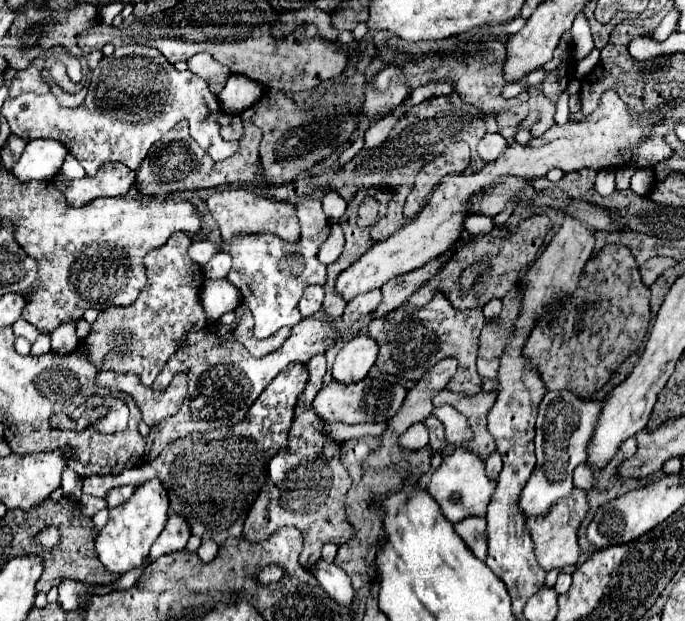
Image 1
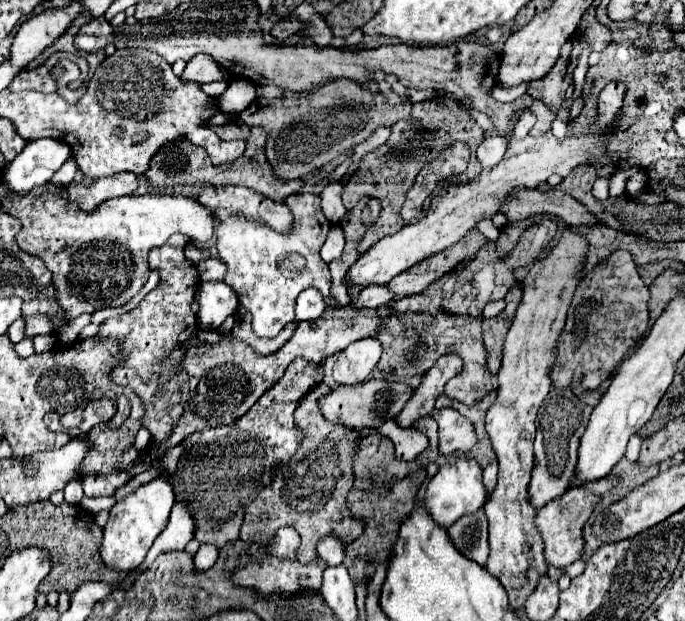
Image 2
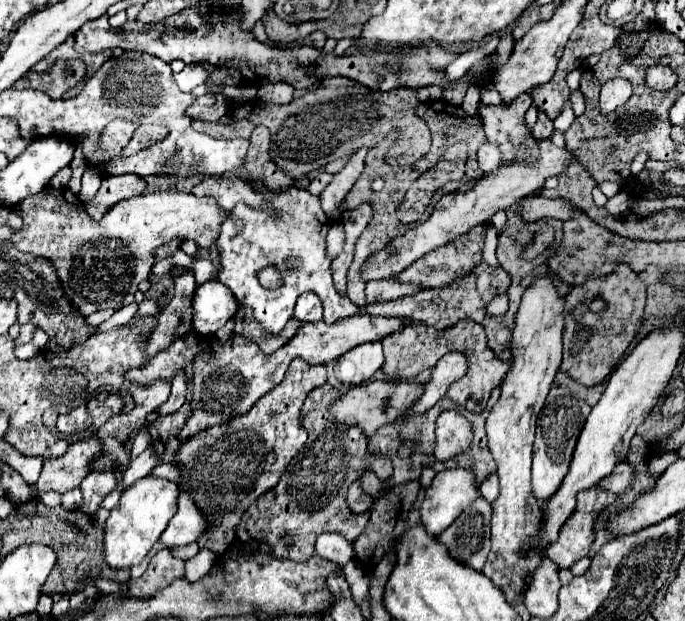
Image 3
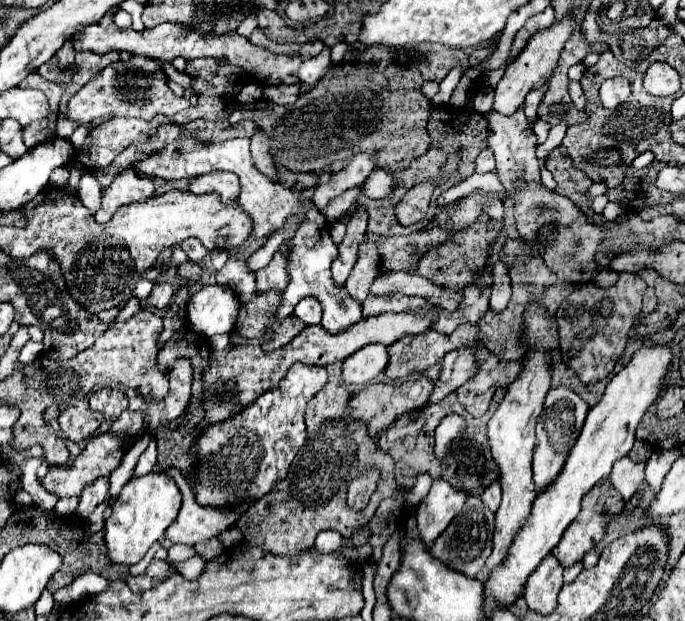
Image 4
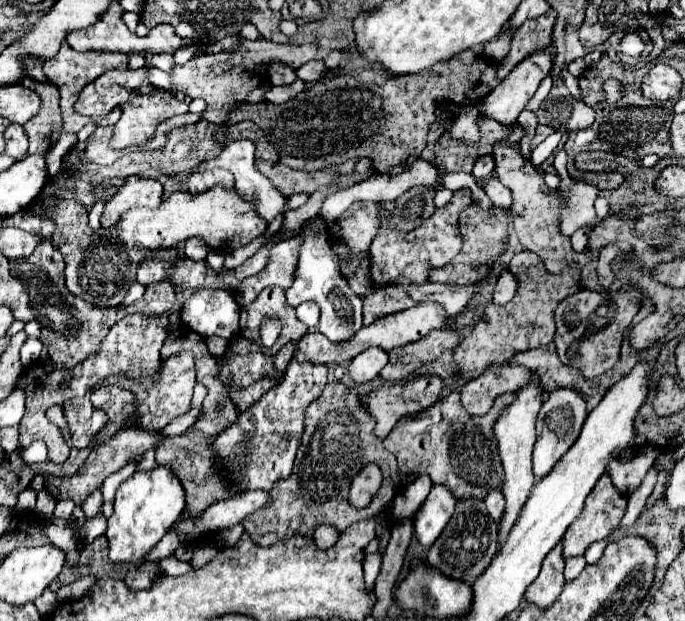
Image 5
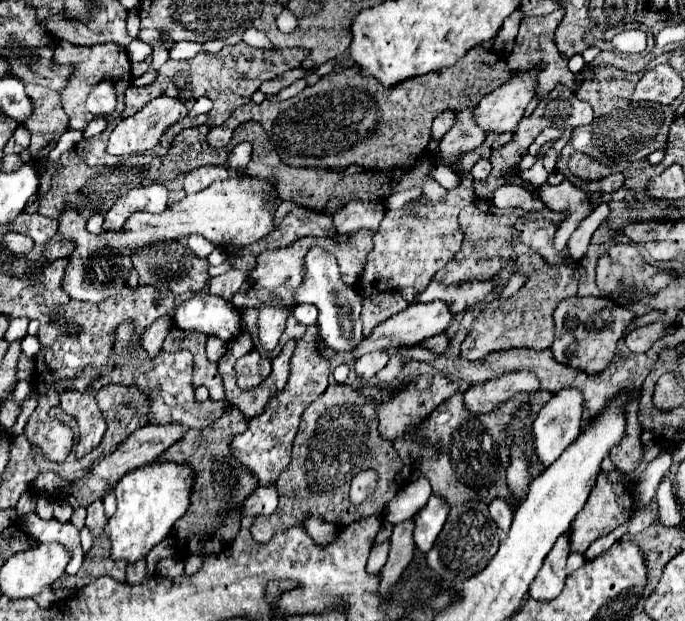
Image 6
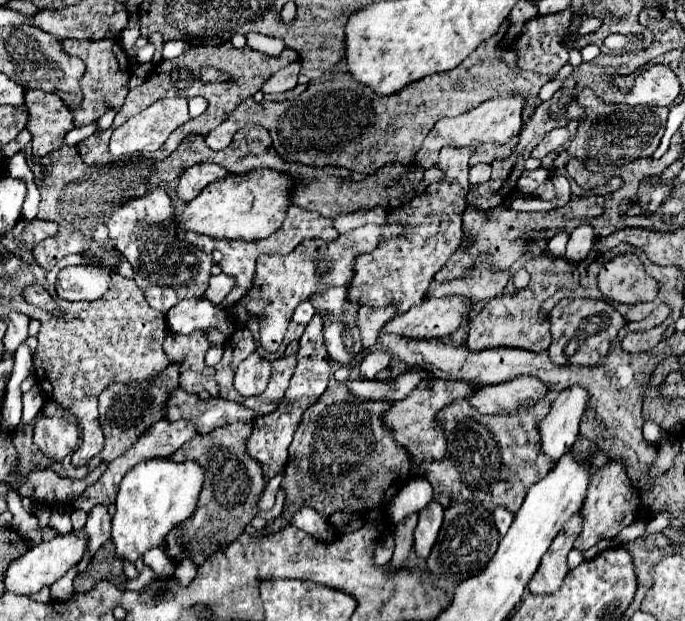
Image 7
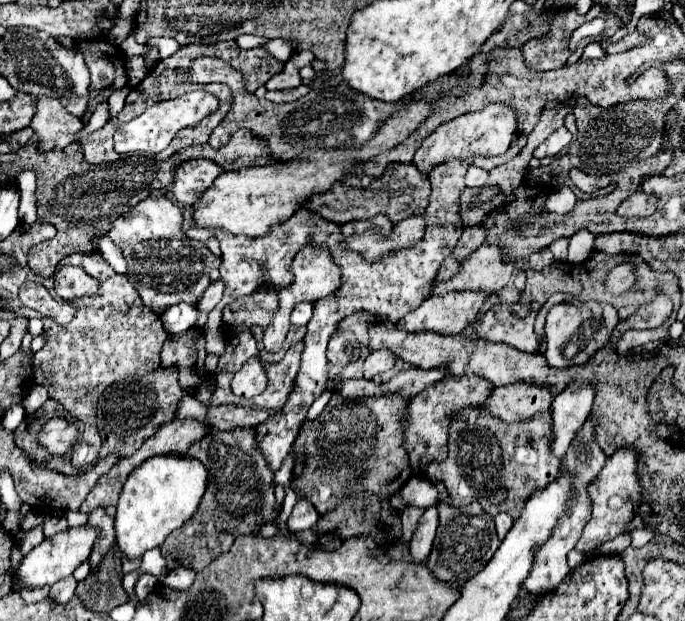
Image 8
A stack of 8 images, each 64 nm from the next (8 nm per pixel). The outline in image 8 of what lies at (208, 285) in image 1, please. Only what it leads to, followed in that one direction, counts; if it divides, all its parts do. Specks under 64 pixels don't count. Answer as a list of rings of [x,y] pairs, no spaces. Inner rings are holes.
[[[178,302],[170,308],[166,308],[160,318],[164,320],[164,330],[168,334],[184,334],[190,328],[194,328],[194,324],[198,320],[198,312],[194,306],[186,304],[186,302]]]

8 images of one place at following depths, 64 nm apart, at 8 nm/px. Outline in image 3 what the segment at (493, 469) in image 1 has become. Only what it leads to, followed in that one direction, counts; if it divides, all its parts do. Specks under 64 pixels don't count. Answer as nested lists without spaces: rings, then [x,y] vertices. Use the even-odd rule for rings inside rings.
[[[490,474],[488,480],[484,480],[482,486],[480,486],[480,494],[482,494],[484,500],[488,500],[492,504],[496,500],[498,492],[500,492],[500,488],[498,488],[498,476],[496,474]]]

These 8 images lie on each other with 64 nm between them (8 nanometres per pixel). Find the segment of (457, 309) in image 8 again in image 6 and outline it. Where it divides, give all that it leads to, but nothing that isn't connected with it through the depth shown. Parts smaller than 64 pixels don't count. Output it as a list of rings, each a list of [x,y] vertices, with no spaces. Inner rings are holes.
[[[434,300],[434,302],[416,302],[412,306],[408,306],[406,310],[398,312],[396,316],[388,318],[386,322],[382,322],[380,326],[376,326],[376,330],[364,338],[360,342],[360,346],[354,350],[354,356],[360,358],[362,354],[366,352],[372,352],[372,350],[388,350],[388,348],[402,348],[402,346],[416,346],[420,342],[424,342],[426,338],[432,338],[432,336],[438,336],[438,334],[444,334],[452,322],[454,314],[450,312],[448,304],[442,302],[442,300]]]

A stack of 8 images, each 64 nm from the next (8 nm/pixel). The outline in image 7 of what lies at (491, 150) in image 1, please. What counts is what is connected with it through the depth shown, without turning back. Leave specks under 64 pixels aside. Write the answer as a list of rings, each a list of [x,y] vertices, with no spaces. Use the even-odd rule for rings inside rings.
[[[476,164],[470,168],[470,186],[480,186],[490,180],[490,166],[486,164]]]

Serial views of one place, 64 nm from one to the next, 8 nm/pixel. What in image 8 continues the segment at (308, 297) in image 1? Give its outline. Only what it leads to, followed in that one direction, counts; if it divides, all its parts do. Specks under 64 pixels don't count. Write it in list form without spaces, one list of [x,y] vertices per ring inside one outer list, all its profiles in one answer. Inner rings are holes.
[[[300,302],[294,310],[292,310],[292,318],[290,322],[294,326],[306,326],[312,318],[312,304],[310,302]]]

